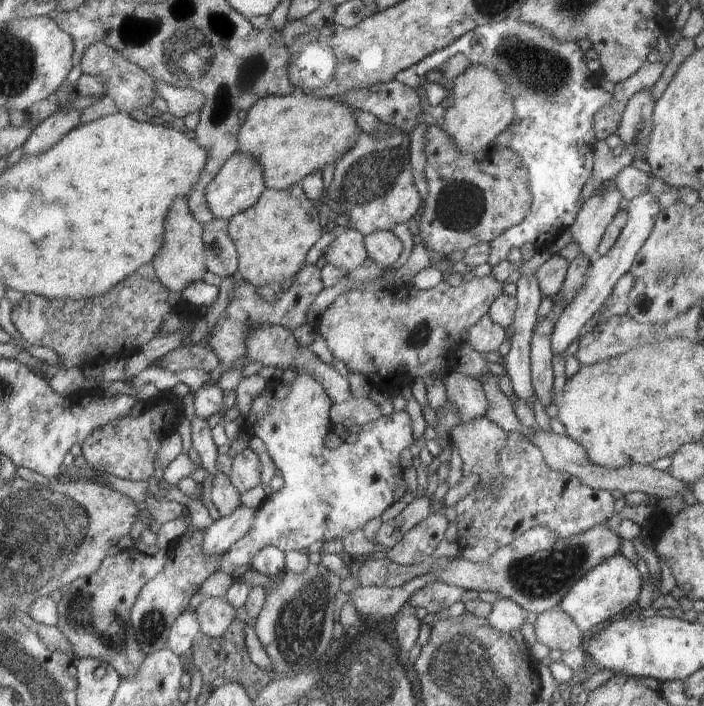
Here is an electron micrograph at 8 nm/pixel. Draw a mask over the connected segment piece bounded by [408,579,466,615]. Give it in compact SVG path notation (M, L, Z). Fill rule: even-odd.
M430 579L424 586L420 587L410 598L415 608L424 607L432 615L441 608L452 606L464 596L463 588L447 582Z

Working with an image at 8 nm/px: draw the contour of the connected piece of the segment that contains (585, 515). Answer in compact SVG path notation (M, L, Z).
M518 431L507 432L506 446L499 452L499 465L501 473L505 476L503 491L490 495L485 489L478 489L453 506L456 510L459 554L469 561L486 562L495 550L510 544L516 537L534 527L547 528L556 539L569 539L590 530L594 525L606 524L606 520L615 514L615 499L610 491L590 488L575 476L552 470L538 447Z

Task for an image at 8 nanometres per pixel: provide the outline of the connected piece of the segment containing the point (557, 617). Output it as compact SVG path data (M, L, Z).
M562 609L540 613L533 623L537 640L551 650L576 651L583 646L583 632Z

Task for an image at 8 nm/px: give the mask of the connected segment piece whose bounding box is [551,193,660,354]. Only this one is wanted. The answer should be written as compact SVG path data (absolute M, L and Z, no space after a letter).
M648 193L638 195L630 199L627 211L629 214L628 222L622 229L620 236L618 236L616 242L606 254L603 254L601 257L597 256L592 260L592 266L585 276L582 289L580 289L571 304L561 312L558 321L553 326L551 334L552 354L564 354L566 352L568 346L580 336L580 330L584 328L586 322L592 320L593 314L600 309L600 305L613 293L620 277L630 271L636 254L638 254L648 235L652 232L656 215L660 211L658 198L650 196Z

